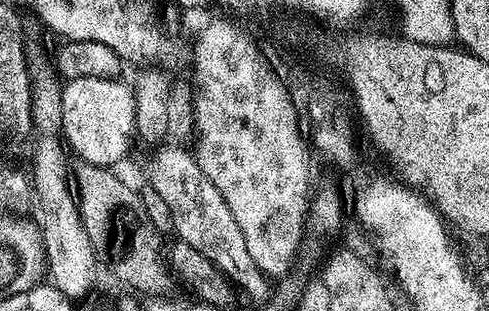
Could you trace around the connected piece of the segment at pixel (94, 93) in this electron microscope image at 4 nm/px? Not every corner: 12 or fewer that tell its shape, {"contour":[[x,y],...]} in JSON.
{"contour":[[123,80],[66,81],[62,135],[85,164],[129,153],[137,101]]}

